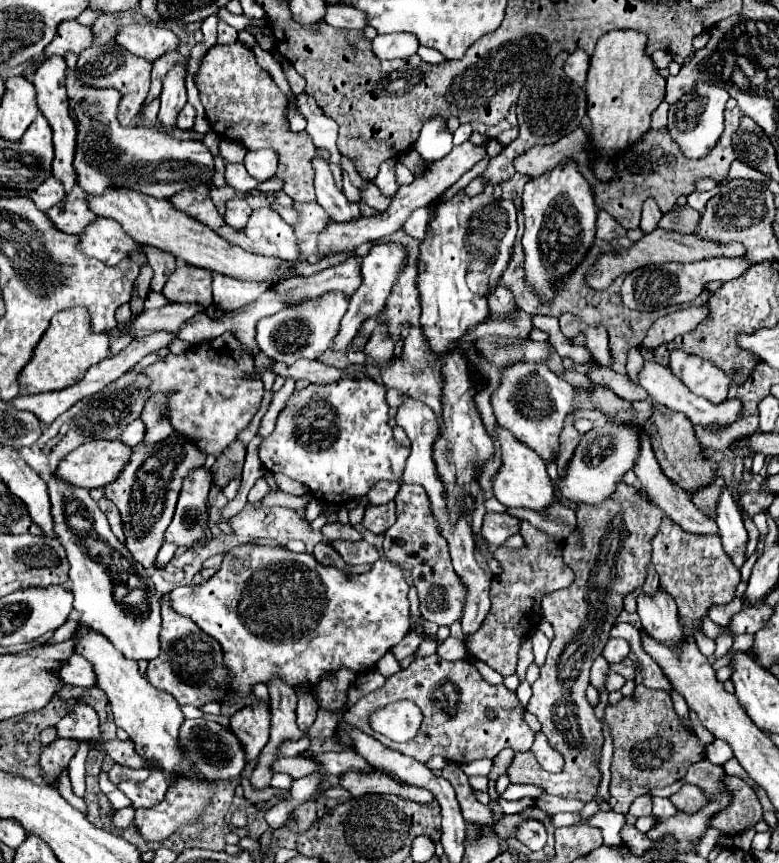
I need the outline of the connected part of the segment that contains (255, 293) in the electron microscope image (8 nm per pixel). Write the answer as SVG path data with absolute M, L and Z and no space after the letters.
M212 273L212 296L214 305L210 306L208 316L216 319L224 313L233 311L252 301L268 289L267 283L241 281L232 277Z

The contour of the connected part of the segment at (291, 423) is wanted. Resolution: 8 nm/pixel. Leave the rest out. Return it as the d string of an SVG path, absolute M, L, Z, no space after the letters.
M350 377L326 385L308 385L302 391L294 391L278 415L276 429L260 445L262 465L272 473L282 473L304 483L318 501L336 505L338 509L352 497L368 495L372 485L382 479L400 481L410 449L396 443L392 429L388 427L388 405L384 393L386 387L382 383Z

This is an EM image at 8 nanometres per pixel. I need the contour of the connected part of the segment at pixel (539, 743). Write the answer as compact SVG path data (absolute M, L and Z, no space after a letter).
M542 731L536 733L536 739L534 739L534 745L530 747L530 751L538 757L538 763L540 763L546 771L550 771L550 773L562 771L562 755L548 745L546 735L544 735Z

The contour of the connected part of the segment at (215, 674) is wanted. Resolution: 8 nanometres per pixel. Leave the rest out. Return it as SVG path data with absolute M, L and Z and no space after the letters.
M162 597L162 631L160 631L160 657L148 663L146 677L148 681L166 693L170 693L178 705L194 705L202 707L204 703L216 701L218 683L222 683L222 677L226 673L224 659L222 659L222 647L216 639L202 633L190 617L182 617L170 609L170 599Z

